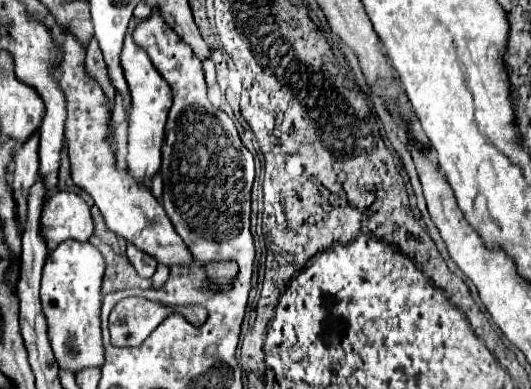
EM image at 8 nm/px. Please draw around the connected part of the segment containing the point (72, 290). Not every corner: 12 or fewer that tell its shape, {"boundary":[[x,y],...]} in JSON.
{"boundary":[[67,240],[47,258],[41,304],[59,366],[103,366],[105,260]]}

